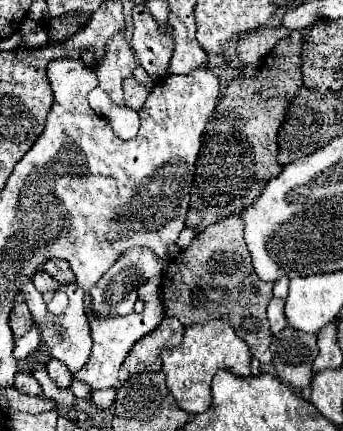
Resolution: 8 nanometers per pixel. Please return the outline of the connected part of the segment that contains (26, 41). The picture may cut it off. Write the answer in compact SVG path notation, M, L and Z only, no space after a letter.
M26 18L24 24L22 24L22 30L20 30L20 46L24 48L44 48L48 44L48 28L46 28L46 22L38 22L38 20L30 20Z

